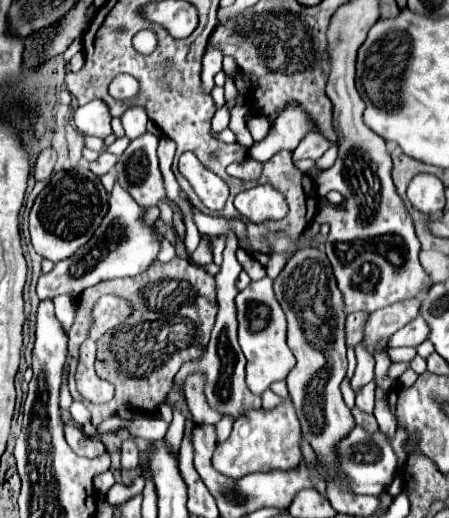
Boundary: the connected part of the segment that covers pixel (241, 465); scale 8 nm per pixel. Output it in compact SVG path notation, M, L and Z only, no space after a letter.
M287 399L271 411L247 411L235 425L229 439L217 445L213 453L213 467L225 477L241 479L255 471L293 471L303 459L301 453L301 427L293 403Z

